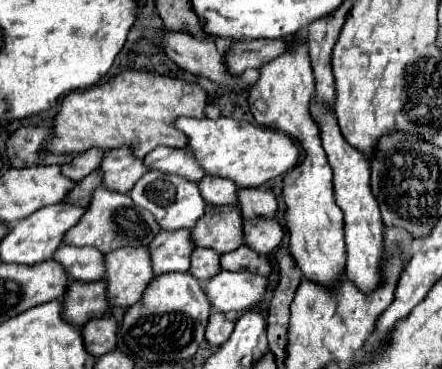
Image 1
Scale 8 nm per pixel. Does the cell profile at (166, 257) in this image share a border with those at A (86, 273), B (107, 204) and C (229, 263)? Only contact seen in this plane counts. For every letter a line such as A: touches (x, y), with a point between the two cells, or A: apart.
A: apart
B: touches (154, 237)
C: apart

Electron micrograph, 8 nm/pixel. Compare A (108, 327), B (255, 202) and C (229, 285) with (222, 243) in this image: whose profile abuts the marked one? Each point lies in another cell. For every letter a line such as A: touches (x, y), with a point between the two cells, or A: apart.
A: apart
B: touches (241, 211)
C: apart

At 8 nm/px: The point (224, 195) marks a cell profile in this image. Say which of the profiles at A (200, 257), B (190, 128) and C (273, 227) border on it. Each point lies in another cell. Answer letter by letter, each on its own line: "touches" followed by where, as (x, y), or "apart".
A: apart
B: touches (226, 178)
C: apart

